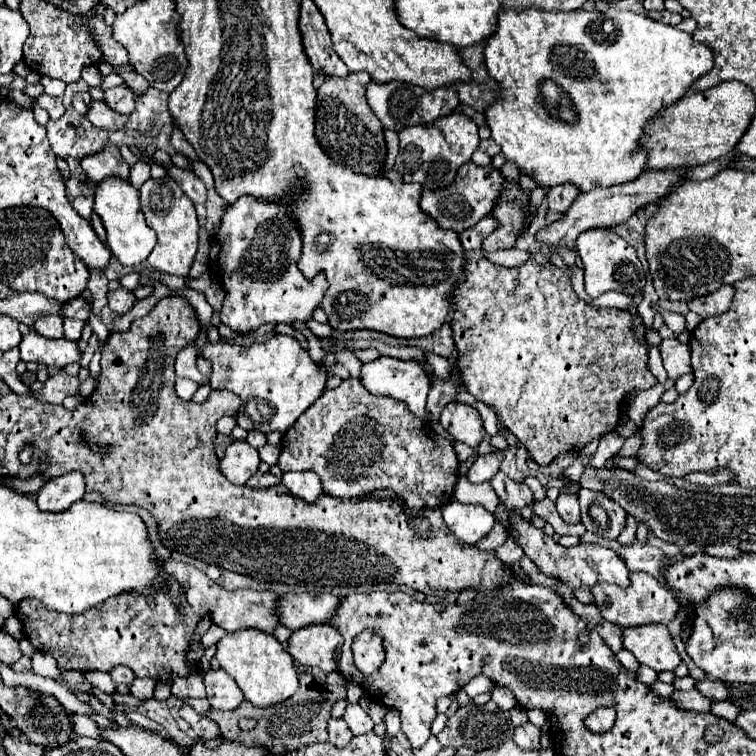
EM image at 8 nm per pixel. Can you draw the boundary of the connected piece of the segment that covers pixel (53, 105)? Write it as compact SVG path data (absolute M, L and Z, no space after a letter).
M42 94L42 96L36 98L36 104L40 104L50 114L50 120L58 120L64 114L64 106L62 106L62 100L60 98Z

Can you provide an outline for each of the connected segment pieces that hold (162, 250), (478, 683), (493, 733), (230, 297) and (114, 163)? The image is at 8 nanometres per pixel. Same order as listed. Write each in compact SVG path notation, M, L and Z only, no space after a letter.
M164 176L162 180L146 180L140 188L140 204L142 212L146 216L148 226L156 232L158 244L148 256L148 262L154 270L182 276L186 278L190 272L190 266L196 256L198 248L198 220L196 220L196 210L192 200L180 190L176 180Z
M480 674L480 676L472 678L472 680L468 682L468 686L464 686L464 692L466 692L470 698L474 698L474 696L478 696L478 694L482 694L482 692L492 690L492 686L494 686L494 682L492 682L488 676Z
M492 700L482 704L482 706L476 706L474 702L472 704L466 704L466 706L460 706L456 710L454 716L448 718L444 730L438 734L438 740L442 746L466 746L466 748L474 748L474 750L488 750L488 748L496 748L504 742L508 742L514 734L514 724L510 722L510 714L506 710L500 710Z
M242 196L230 204L210 248L210 270L220 274L226 290L222 324L234 332L248 332L270 322L306 322L318 308L328 282L324 274L312 282L300 274L296 266L300 250L302 240L296 220L290 218L284 206L264 204L252 196Z
M106 146L100 154L88 154L84 156L84 160L80 160L80 166L84 170L84 174L94 180L94 182L100 182L108 176L118 176L118 178L124 178L128 180L128 164L126 160L120 156L118 148L116 146Z

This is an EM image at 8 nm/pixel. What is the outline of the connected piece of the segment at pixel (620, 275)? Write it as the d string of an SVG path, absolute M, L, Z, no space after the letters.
M606 228L586 230L584 234L578 236L576 248L586 270L584 280L586 280L586 292L590 298L596 298L608 290L616 290L628 296L636 296L638 292L644 290L646 278L644 278L642 264L636 256L636 250L626 240L622 240L616 232L606 230Z

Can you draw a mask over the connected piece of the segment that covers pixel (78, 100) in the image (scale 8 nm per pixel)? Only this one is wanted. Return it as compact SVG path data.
M78 92L78 94L74 96L72 108L84 116L84 114L86 114L86 108L88 108L88 104L90 104L90 100L92 100L92 98L90 98L88 92Z

